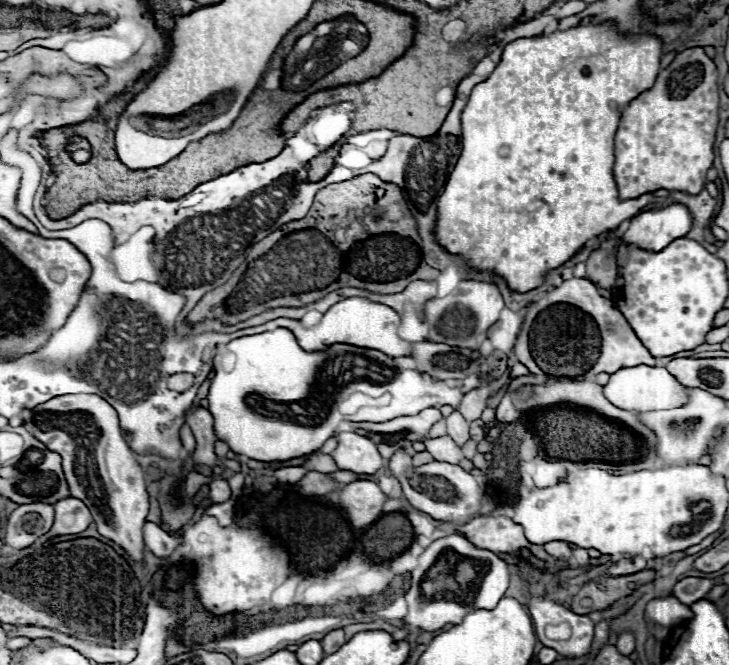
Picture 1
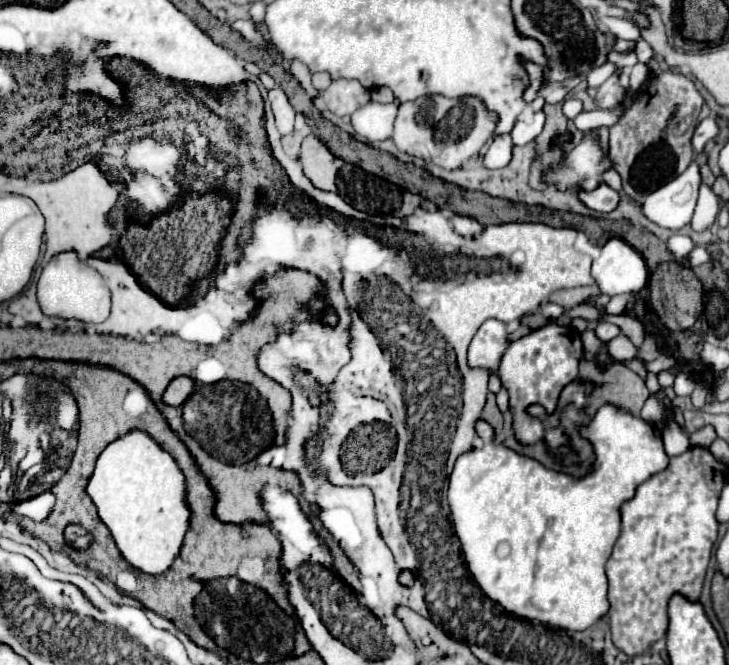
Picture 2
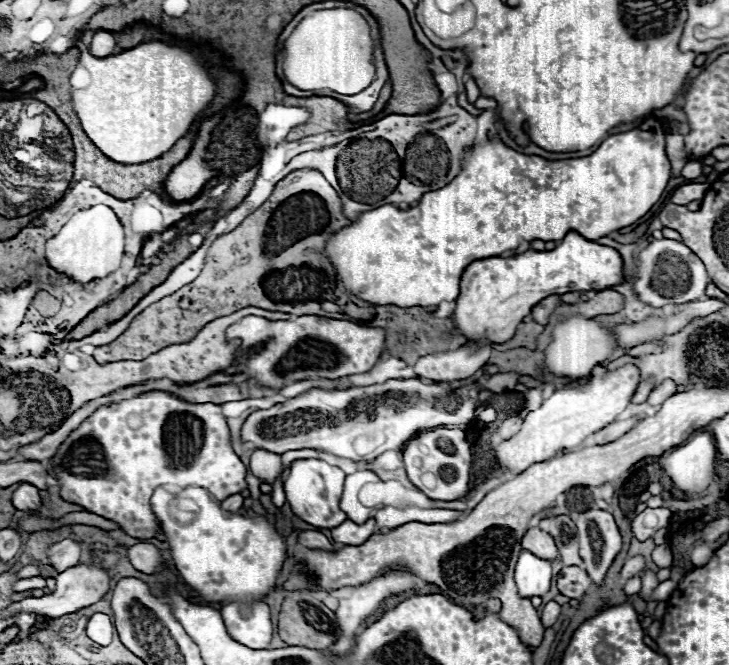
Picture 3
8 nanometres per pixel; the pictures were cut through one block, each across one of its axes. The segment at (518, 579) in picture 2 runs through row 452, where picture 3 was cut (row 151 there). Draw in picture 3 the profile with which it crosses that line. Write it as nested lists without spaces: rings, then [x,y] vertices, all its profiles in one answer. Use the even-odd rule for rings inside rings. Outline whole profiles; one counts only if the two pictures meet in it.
[[[648,116],[640,128],[634,128],[630,132],[622,132],[622,134],[612,134],[608,136],[600,148],[584,158],[568,158],[568,160],[546,160],[534,154],[520,154],[516,150],[512,150],[510,146],[506,146],[498,136],[492,136],[486,144],[472,144],[464,156],[462,156],[462,170],[460,174],[446,184],[446,188],[440,188],[438,192],[426,192],[426,196],[422,196],[420,204],[416,208],[410,210],[400,210],[396,206],[380,206],[376,210],[364,212],[360,214],[360,218],[356,222],[352,222],[350,226],[342,228],[340,232],[332,234],[324,254],[330,258],[330,264],[334,266],[334,270],[338,272],[340,280],[344,282],[344,286],[354,292],[358,298],[372,302],[372,304],[398,304],[402,308],[410,308],[410,306],[438,306],[440,302],[452,302],[458,298],[460,294],[460,276],[462,270],[474,262],[474,260],[482,260],[482,258],[490,258],[490,256],[500,256],[506,250],[514,250],[518,248],[520,242],[532,242],[532,240],[544,240],[544,242],[552,242],[552,240],[562,240],[568,232],[578,232],[588,240],[598,240],[608,236],[614,230],[626,228],[630,224],[634,224],[636,220],[640,220],[662,196],[666,184],[670,180],[670,160],[666,156],[666,134],[664,134],[664,124],[656,118],[656,116]]]

